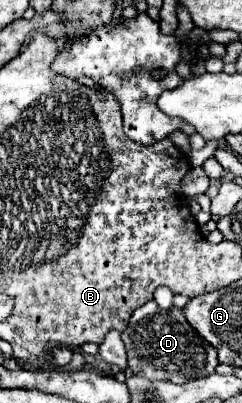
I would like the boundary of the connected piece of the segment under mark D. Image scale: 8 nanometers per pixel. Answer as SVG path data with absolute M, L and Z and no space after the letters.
M154 300L140 306L122 334L128 352L128 368L148 380L168 380L172 384L184 384L200 376L208 376L220 364L216 350L202 340L196 330L188 324L182 308L162 310Z

